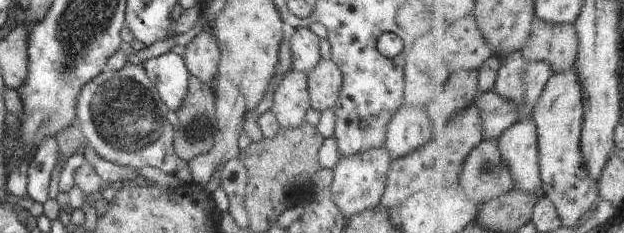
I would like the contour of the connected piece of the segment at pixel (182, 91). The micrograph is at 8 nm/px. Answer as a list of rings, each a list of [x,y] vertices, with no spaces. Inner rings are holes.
[[[173,52],[142,62],[147,78],[160,94],[161,100],[175,114],[189,92],[189,70],[182,56]]]

